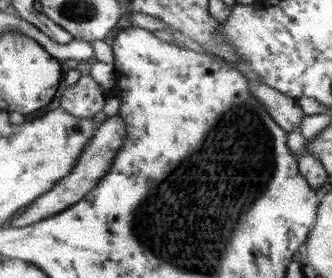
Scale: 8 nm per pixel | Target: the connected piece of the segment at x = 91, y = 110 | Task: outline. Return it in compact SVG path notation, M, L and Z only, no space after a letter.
M84 70L78 82L66 88L60 98L60 107L77 118L93 118L104 109L107 93L101 85Z

